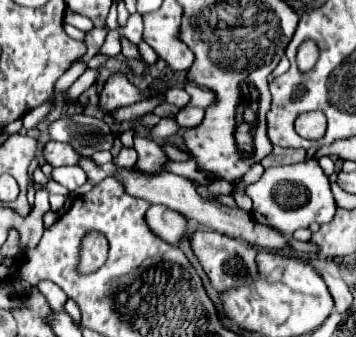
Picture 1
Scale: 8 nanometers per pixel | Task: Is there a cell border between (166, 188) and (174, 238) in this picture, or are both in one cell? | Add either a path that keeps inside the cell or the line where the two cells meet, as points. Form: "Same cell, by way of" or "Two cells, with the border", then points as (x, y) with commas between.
Two cells, with the border (152, 204), (164, 205), (173, 211), (178, 211), (189, 221)

